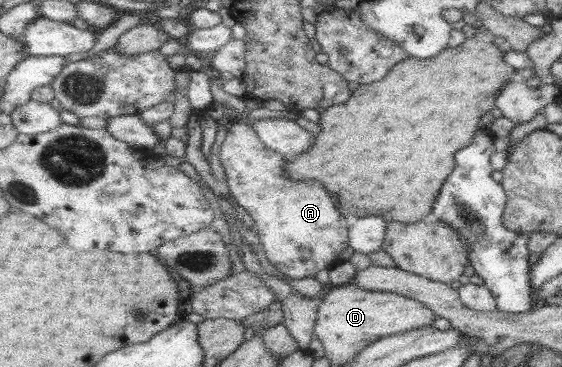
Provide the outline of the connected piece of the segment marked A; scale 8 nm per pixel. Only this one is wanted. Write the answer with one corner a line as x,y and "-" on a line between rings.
247,121
232,123
220,159
233,197
256,220
267,258
279,272
290,278
315,277
339,262
341,252
351,247
350,222
326,186
291,178
285,169
290,158
264,144

